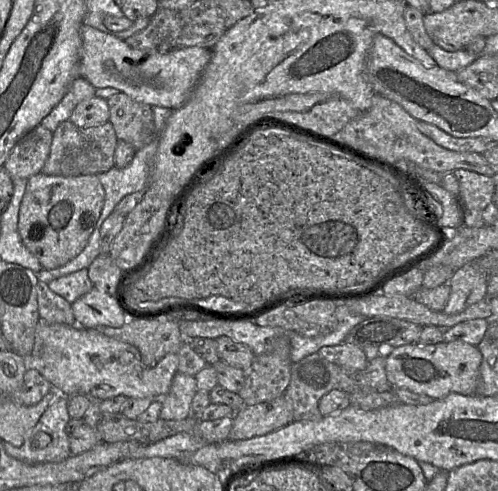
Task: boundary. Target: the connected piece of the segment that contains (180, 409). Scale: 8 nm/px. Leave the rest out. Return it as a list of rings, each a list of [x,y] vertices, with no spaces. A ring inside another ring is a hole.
[[[178,372],[169,392],[161,399],[159,419],[179,421],[190,417],[191,403],[196,391],[195,378]]]

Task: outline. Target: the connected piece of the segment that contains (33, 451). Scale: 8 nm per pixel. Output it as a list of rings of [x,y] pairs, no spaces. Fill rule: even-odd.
[[[65,395],[54,398],[22,446],[16,447],[4,441],[6,452],[31,464],[57,463],[71,456],[67,432],[71,418],[67,411],[67,398]]]

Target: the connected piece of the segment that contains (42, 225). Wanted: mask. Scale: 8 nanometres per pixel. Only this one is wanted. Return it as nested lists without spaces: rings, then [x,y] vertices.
[[[41,172],[27,179],[18,231],[22,243],[38,259],[42,269],[61,267],[83,251],[100,217],[104,194],[94,174],[64,177]]]

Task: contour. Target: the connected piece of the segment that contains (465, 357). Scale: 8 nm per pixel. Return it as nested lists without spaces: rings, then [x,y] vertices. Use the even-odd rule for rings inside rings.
[[[456,340],[434,345],[407,344],[391,349],[384,357],[385,372],[392,387],[415,394],[442,399],[451,393],[479,395],[477,393],[482,354],[466,342]]]

